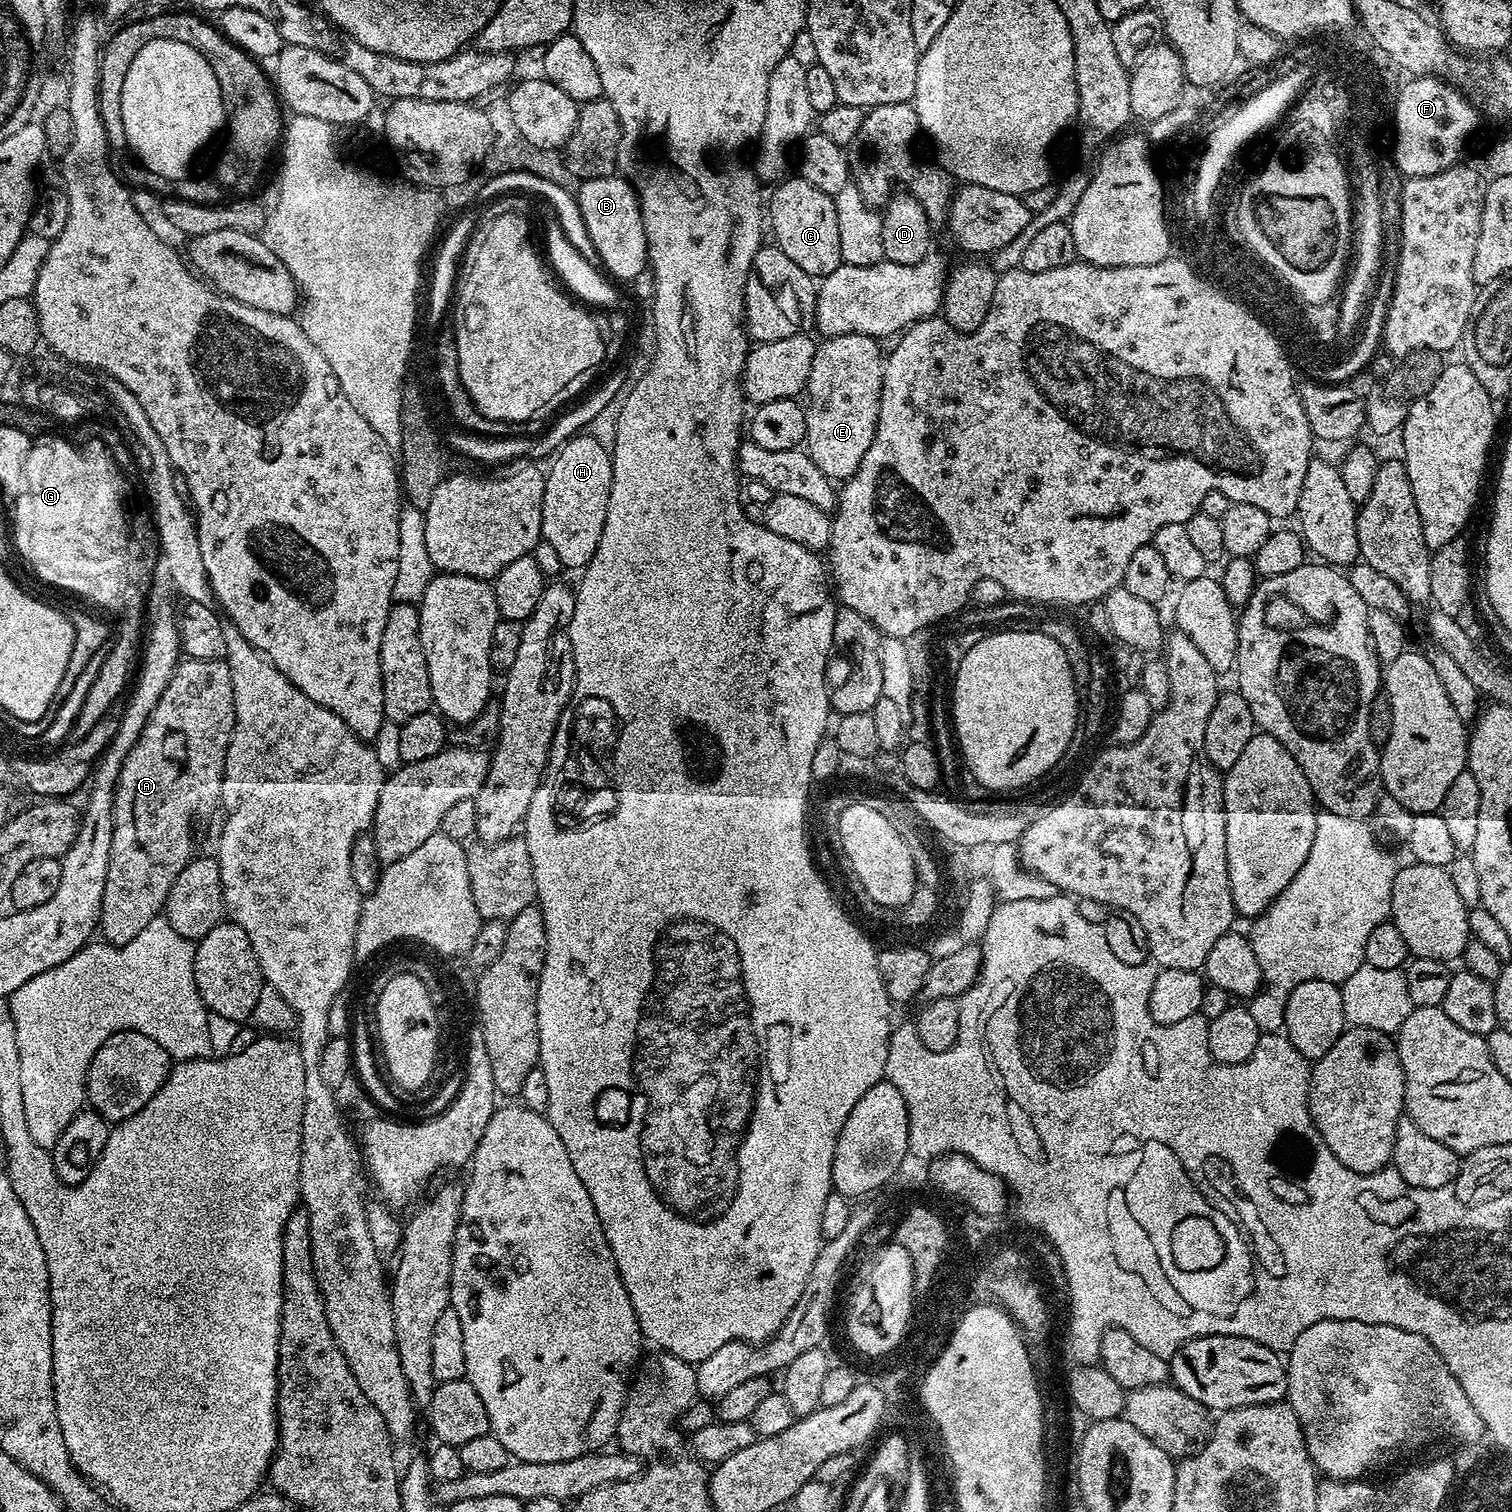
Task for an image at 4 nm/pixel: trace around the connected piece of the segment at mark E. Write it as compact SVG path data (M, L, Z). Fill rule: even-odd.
M848 333L821 339L806 389L806 451L814 466L833 482L843 482L858 470L878 426L885 357L878 340L866 334Z

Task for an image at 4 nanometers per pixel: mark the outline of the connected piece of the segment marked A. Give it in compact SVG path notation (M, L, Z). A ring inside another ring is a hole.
M181 659L138 742L124 760L124 769L116 783L116 797L112 803L114 830L110 842L110 870L106 870L99 926L102 936L104 932L103 939L114 947L121 948L138 938L152 919L163 913L170 886L174 886L180 871L193 860L197 849L192 837L192 823L199 816L208 816L215 808L217 811L221 807L224 759L235 721L234 690L227 660Z

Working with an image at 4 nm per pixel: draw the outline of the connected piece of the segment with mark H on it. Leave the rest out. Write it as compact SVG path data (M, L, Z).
M577 434L561 445L551 457L552 465L547 465L544 478L540 534L554 546L565 569L582 570L594 558L610 506L612 453L602 441L586 435Z

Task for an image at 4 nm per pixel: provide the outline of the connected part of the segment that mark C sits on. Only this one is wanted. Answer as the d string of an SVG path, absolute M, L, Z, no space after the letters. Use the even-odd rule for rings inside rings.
M799 174L789 175L787 178L779 181L772 192L772 201L766 204L766 220L772 223L772 236L777 248L786 254L786 258L791 258L806 274L813 278L821 278L831 274L842 263L842 241L838 238L838 210L836 201L831 196L822 194L822 190L810 186Z

